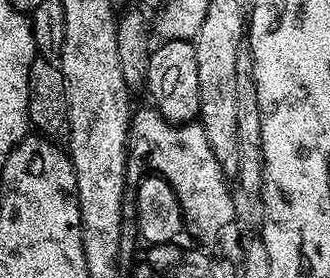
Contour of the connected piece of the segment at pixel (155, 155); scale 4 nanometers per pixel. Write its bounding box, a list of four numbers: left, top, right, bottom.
[121,105,235,229]

